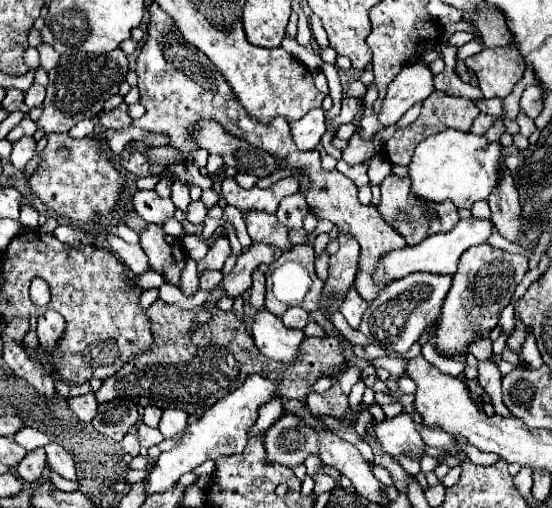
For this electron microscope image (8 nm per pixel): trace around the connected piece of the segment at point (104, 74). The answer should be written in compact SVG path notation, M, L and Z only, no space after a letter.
M117 48L107 54L71 54L63 56L49 72L49 84L47 84L47 96L43 100L43 112L39 120L35 122L37 128L43 132L69 132L79 120L95 118L101 110L105 100L109 100L113 94L119 92L119 84L125 80L129 66L127 56Z

